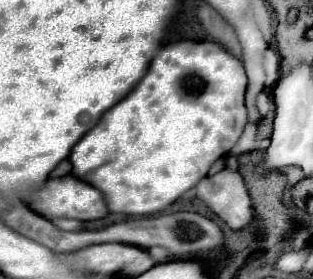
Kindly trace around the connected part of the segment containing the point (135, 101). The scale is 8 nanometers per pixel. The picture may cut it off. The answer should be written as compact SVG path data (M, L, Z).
M180 40L180 42L172 42L162 46L162 50L156 54L154 62L150 64L150 70L146 72L146 78L142 78L142 82L138 82L138 88L134 88L124 100L118 102L118 106L110 108L104 116L102 122L98 122L98 126L94 126L94 130L90 130L88 134L84 134L84 138L74 146L72 154L70 154L70 162L72 162L72 174L76 178L82 178L84 182L90 182L94 188L102 190L104 200L108 204L110 212L118 212L118 214L128 214L128 216L148 216L148 214L156 214L166 210L170 204L174 204L184 192L188 192L190 188L194 188L202 178L208 176L208 170L212 168L212 164L226 156L232 146L238 142L238 138L242 136L246 124L248 124L248 110L244 104L244 94L246 94L246 72L242 62L232 56L230 52L226 52L220 44L216 42L192 42L192 40Z

